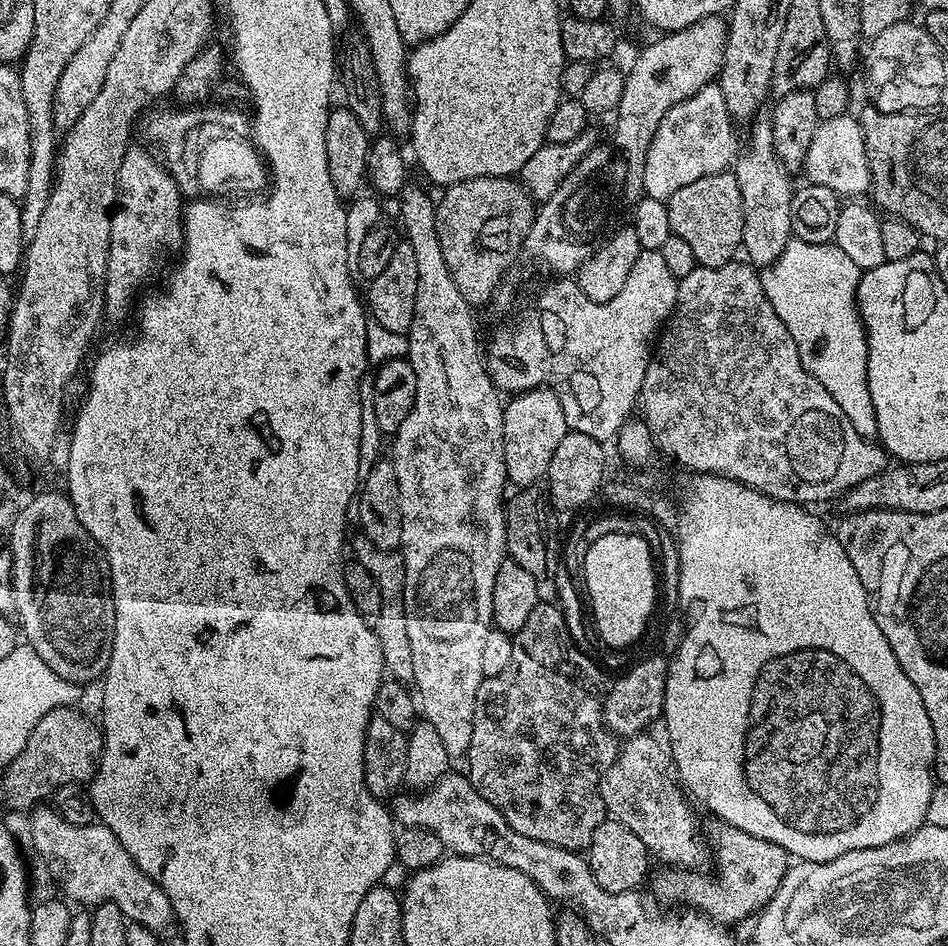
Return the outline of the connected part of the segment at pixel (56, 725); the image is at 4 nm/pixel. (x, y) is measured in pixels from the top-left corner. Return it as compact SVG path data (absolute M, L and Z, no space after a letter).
M79 707L55 708L46 713L34 726L30 738L20 745L18 758L2 774L4 800L12 808L33 807L43 796L51 797L55 789L67 784L84 784L91 781L100 766L104 749L101 729L88 716L79 712Z

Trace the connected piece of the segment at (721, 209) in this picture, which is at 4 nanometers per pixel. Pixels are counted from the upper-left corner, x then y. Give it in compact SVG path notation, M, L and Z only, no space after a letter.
M735 171L706 174L706 178L698 178L698 182L690 182L688 185L682 186L682 190L670 194L666 203L670 214L672 235L683 238L689 244L699 267L726 266L737 259L742 248L742 190L738 186Z

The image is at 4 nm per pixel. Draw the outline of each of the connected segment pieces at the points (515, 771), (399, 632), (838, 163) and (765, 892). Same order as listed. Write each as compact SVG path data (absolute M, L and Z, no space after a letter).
M537 603L534 610L530 610L530 618L526 618L522 630L518 630L512 636L513 652L510 654L510 662L502 674L486 676L478 686L478 694L474 698L474 734L470 734L470 746L466 753L468 769L466 775L468 781L514 826L518 834L526 834L526 838L538 838L538 842L546 842L550 846L565 848L571 852L580 852L587 849L588 843L594 838L594 830L598 830L600 823L606 819L604 811L604 800L600 796L600 780L610 770L614 758L620 753L621 741L613 733L608 731L604 724L604 696L602 688L600 692L600 668L576 645L572 632L568 629L568 620L560 609L559 603L541 604Z
M363 534L357 535L352 544L355 563L366 566L378 582L378 594L382 594L382 606L374 617L374 627L378 646L382 646L382 662L385 673L393 680L401 680L403 684L411 685L414 681L414 658L410 651L410 637L406 631L406 610L404 609L404 587L406 586L406 570L404 558L399 551L390 548L374 546Z
M845 114L838 118L822 120L814 130L814 139L810 150L806 150L806 162L802 169L807 183L826 186L834 190L841 198L860 198L869 191L868 159L866 146L859 119L855 115Z
M723 822L715 825L712 832L712 844L710 840L710 852L716 855L716 880L708 876L699 876L696 870L681 870L671 866L663 869L664 873L652 884L652 892L660 900L672 900L673 905L696 909L703 916L709 916L714 922L725 926L736 926L739 920L755 917L761 908L774 898L778 886L782 886L782 878L790 867L790 857L774 842L766 842L762 838L754 838L754 834L746 834L746 830L738 830L734 826Z

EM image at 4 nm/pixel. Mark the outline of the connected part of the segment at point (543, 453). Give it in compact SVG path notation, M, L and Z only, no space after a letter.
M531 388L525 392L517 392L512 401L504 404L504 453L506 454L506 474L509 481L516 486L539 484L547 477L550 458L554 458L554 450L558 450L558 442L569 432L566 426L566 414L562 414L562 402L558 402L558 394L549 388Z

